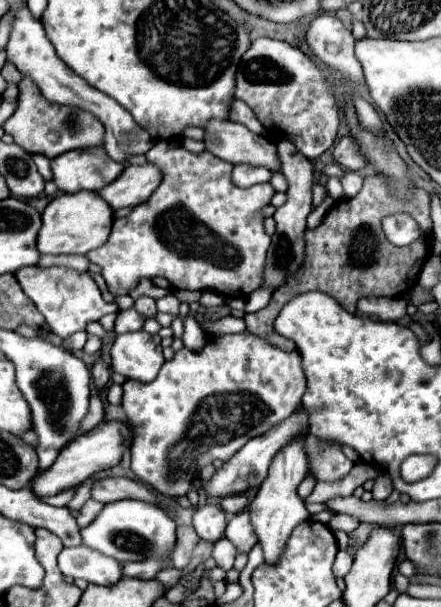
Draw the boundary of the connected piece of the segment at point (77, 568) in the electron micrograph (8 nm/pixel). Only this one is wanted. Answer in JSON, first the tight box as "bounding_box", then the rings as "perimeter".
{"bounding_box":[58,546,122,586],"perimeter":[[[88,546],[64,548],[58,556],[58,566],[64,576],[82,578],[100,586],[112,586],[122,578],[120,562]]]}

